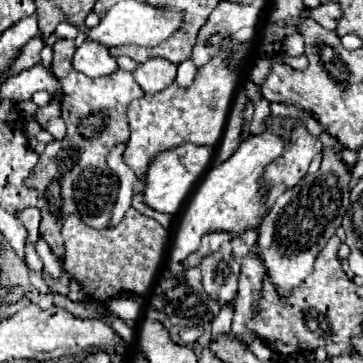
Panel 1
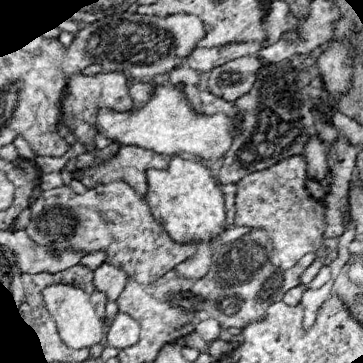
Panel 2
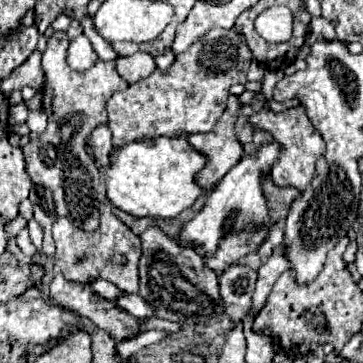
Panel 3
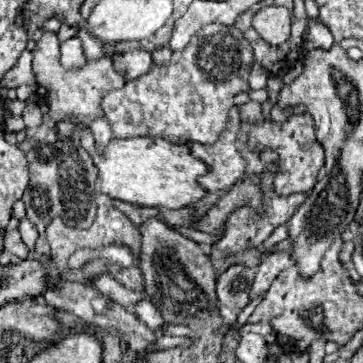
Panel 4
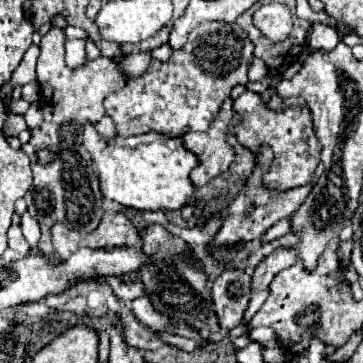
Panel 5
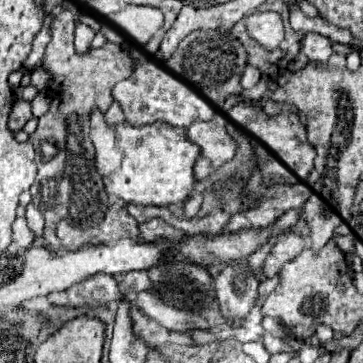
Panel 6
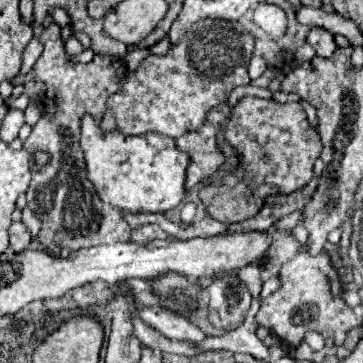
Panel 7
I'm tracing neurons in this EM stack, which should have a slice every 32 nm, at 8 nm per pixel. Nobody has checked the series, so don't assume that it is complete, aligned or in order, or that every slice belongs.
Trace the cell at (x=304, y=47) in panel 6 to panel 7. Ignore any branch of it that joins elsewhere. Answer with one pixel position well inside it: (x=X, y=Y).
(x=324, y=41)

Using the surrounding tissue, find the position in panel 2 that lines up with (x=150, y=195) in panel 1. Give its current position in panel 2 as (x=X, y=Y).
(x=212, y=216)

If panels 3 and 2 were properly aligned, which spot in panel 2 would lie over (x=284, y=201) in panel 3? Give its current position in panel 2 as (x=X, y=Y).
(x=141, y=87)

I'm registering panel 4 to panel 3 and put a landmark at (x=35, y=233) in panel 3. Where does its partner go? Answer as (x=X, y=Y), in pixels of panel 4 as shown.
(x=27, y=236)

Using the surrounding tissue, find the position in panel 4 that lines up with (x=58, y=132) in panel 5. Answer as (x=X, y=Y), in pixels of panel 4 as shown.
(x=55, y=130)

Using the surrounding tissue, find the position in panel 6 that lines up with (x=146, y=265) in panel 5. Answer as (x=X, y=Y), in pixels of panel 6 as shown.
(x=150, y=259)

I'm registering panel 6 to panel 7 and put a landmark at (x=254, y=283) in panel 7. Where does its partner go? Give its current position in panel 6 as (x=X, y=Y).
(x=260, y=274)

